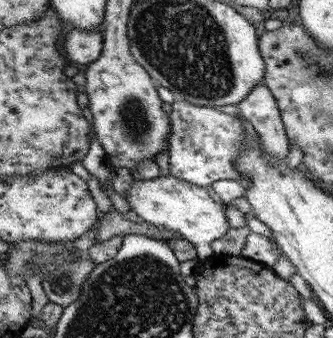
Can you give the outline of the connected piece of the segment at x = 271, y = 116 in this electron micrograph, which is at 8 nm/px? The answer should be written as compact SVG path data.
M263 80L248 98L237 104L239 112L254 126L268 153L284 158L289 154L289 140L276 98Z

